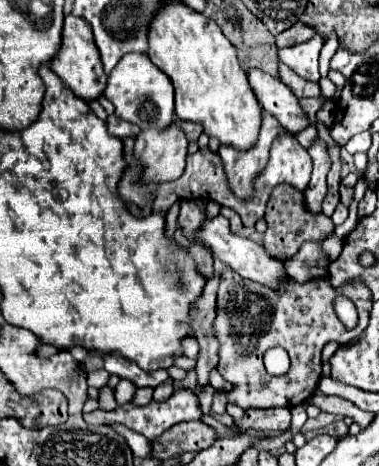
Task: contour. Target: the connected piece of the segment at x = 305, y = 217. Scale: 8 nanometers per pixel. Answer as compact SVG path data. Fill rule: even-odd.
M278 185L274 187L272 195L270 195L270 201L268 201L268 209L274 209L274 211L268 211L266 213L266 223L268 223L268 229L264 233L264 247L270 255L286 261L290 259L298 247L304 243L304 241L314 241L314 239L322 239L326 237L334 223L330 217L326 215L310 215L306 209L304 209L304 203L302 203L302 193L290 185ZM286 223L286 227L284 227Z

